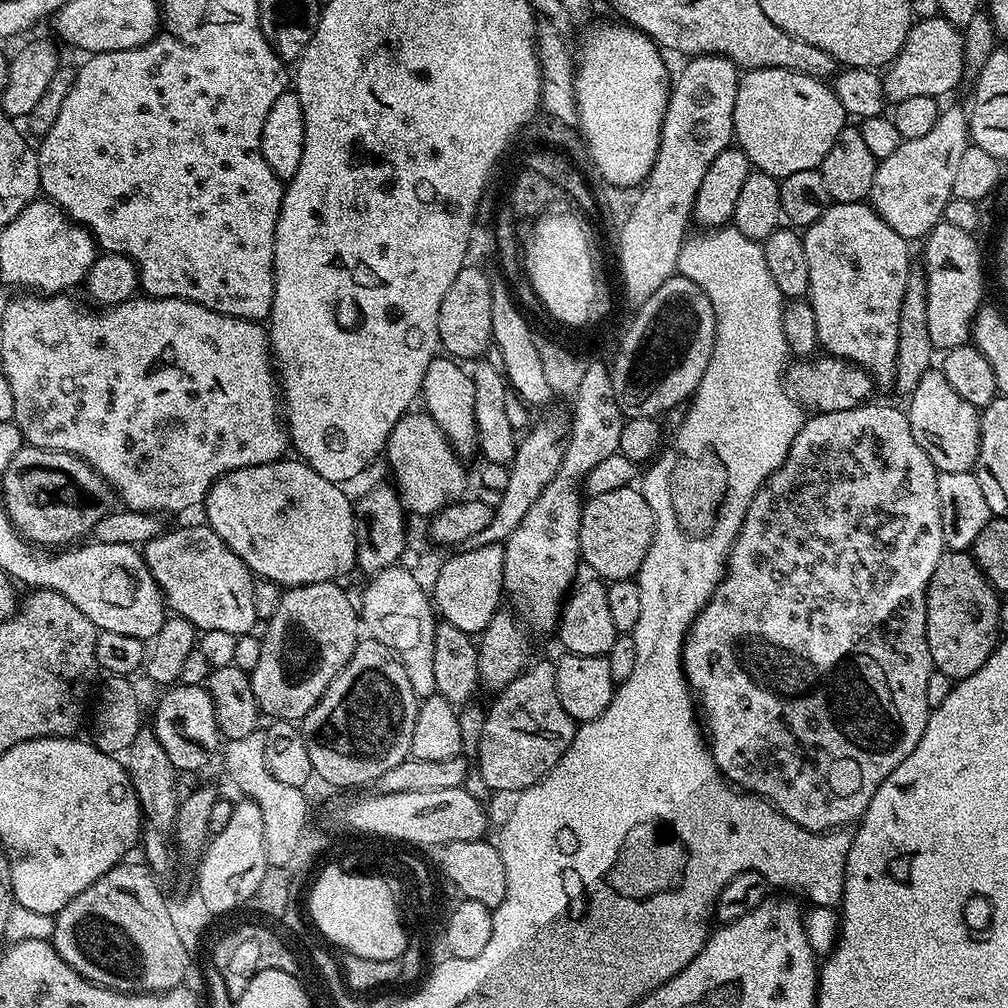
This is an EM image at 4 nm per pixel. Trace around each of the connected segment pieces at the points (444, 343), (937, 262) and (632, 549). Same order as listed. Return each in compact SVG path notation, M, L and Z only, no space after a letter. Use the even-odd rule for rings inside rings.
M466 266L454 278L454 286L446 290L442 306L438 310L438 334L440 348L449 357L460 362L469 362L485 355L493 343L491 332L491 284L492 280L485 269Z
M943 222L935 224L928 233L924 244L922 263L928 275L928 305L926 319L930 321L930 342L933 349L947 350L969 343L972 334L972 323L980 311L984 300L984 260L980 257L980 248L976 245L977 237L966 230L958 230L958 226L950 226Z
M639 487L610 490L610 494L598 494L583 505L580 513L580 555L583 563L593 568L601 581L630 580L639 573L642 562L652 545L656 533L656 515L650 510Z

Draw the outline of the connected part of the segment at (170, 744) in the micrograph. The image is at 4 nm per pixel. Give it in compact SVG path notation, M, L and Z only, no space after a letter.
M181 684L169 687L156 704L154 731L162 750L170 754L170 762L181 773L196 772L212 760L212 751L219 749L222 737L214 718L214 702L204 684Z

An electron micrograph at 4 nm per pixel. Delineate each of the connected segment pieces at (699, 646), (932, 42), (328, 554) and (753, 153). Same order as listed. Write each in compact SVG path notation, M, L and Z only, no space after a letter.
M865 402L850 410L817 412L805 419L780 469L773 472L766 483L760 487L758 494L754 494L754 502L750 502L750 510L746 510L746 518L742 522L740 533L736 535L736 541L732 544L732 552L728 555L724 579L716 587L704 609L698 613L692 627L688 630L688 635L684 638L684 675L688 677L688 687L692 689L695 699L702 702L702 716L706 721L706 736L710 741L712 757L719 766L720 773L729 784L739 786L743 791L751 792L753 796L763 796L779 812L786 814L786 818L798 822L798 826L811 832L839 830L863 817L878 790L878 786L882 786L882 782L896 769L898 762L902 762L902 758L906 758L906 754L910 754L914 750L914 746L918 746L918 738L922 738L922 734L926 730L930 711L926 702L926 685L930 683L930 674L934 669L930 658L930 646L926 638L926 594L928 593L930 574L934 574L934 566L938 566L938 562L946 551L942 538L942 510L938 502L938 482L936 481L938 470L930 462L926 450L922 450L922 446L918 446L918 442L914 442L914 434L910 430L907 411L900 409L899 412L898 409L891 408L888 404L876 403Z
M941 15L916 20L908 31L902 50L883 73L884 95L892 104L902 102L902 98L944 98L947 92L959 86L960 79L965 79L965 76L964 37L961 29L955 28Z
M299 458L275 460L273 464L246 466L233 472L225 472L223 476L216 479L202 505L205 516L203 519L206 521L207 527L212 528L214 534L218 534L218 538L222 538L222 542L226 542L226 546L230 546L230 550L234 550L234 554L238 554L238 558L242 558L244 565L261 580L269 580L284 588L297 588L303 584L326 582L327 580L336 582L341 579L339 576L344 576L348 571L353 571L356 568L356 514L354 500L353 497L348 497L343 492L344 490L341 485L322 478L322 474L315 472L308 463Z
M754 68L739 77L734 98L732 135L757 172L783 178L798 174L798 170L819 168L845 126L846 113L842 102L838 102L835 91L825 81L785 68Z

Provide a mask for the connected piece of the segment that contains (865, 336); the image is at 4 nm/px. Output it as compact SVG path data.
M867 203L837 204L818 218L803 233L806 261L809 262L809 288L807 299L818 321L820 348L827 355L839 356L861 364L872 373L877 385L891 389L896 382L896 355L898 354L898 310L902 306L902 294L906 290L906 278L910 267L909 241L891 228L875 208Z

